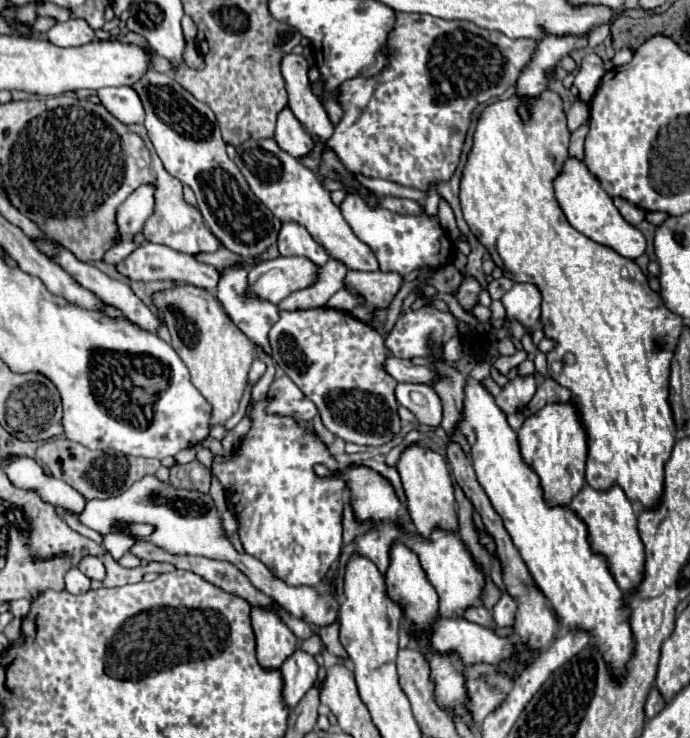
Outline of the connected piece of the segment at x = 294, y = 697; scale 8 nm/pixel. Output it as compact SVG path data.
M298 646L296 652L284 660L280 670L284 678L284 702L288 708L294 708L300 698L312 688L318 676L318 664L314 656L302 652Z

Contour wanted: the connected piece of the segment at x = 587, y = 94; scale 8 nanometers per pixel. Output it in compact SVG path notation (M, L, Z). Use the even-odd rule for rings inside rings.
M586 54L576 70L576 78L574 78L574 86L578 88L578 100L588 102L592 98L592 92L596 90L596 86L600 84L602 76L604 76L604 68L602 68L602 58L596 54Z

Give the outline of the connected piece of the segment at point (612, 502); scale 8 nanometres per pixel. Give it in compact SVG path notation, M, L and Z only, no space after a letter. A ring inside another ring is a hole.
M586 484L572 498L570 508L588 524L588 534L590 534L588 540L592 544L592 550L608 558L610 570L620 590L624 594L636 592L636 588L642 584L642 578L644 578L644 544L638 536L638 526L636 526L636 516L632 514L632 504L622 492L622 488L612 486L606 492L598 492Z

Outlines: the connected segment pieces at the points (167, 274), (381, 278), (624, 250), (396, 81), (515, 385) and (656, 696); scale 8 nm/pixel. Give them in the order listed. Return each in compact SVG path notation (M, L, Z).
M142 242L140 248L136 248L124 262L120 262L118 272L128 276L130 280L176 280L176 282L186 282L194 286L202 286L208 292L216 292L216 268L208 264L200 264L194 260L190 254L176 252L168 246L162 244L152 244L152 242Z
M348 270L344 278L344 286L352 288L354 292L362 294L366 298L366 306L360 306L352 310L352 314L368 322L372 308L388 308L392 298L396 296L398 288L402 286L402 276L396 272L354 272Z
M568 156L558 172L558 176L554 178L554 192L556 192L556 200L562 208L562 212L566 214L568 222L582 234L586 234L588 238L610 246L612 250L616 250L618 254L636 260L638 256L644 254L646 250L646 238L644 234L630 226L618 212L618 208L612 204L612 198L604 192L604 188L598 184L598 180L588 172L586 164L574 156Z
M400 12L388 38L388 66L374 78L358 76L340 86L338 104L344 110L340 124L334 128L334 134L328 138L328 142L314 144L314 148L306 156L298 158L298 162L312 172L318 172L322 150L330 148L350 172L392 180L396 184L426 192L430 184L448 180L456 170L472 110L480 102L488 102L516 84L520 72L530 64L534 52L536 40L512 40L502 32L486 30L464 20L444 20L428 14Z
M516 376L496 396L496 406L504 414L514 414L514 412L522 410L530 402L534 392L536 392L536 380L534 380L534 376L524 376L524 378Z
M652 688L648 694L648 700L646 700L646 718L656 716L656 712L660 712L660 708L664 708L664 704L666 704L666 700L658 692L658 688Z

